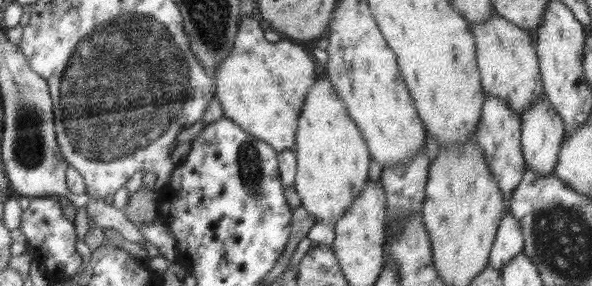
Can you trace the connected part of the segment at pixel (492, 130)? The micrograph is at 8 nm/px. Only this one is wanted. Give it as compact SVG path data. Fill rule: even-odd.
M485 95L482 115L480 115L474 138L486 157L486 163L490 166L492 176L498 181L502 197L505 198L505 214L510 213L509 198L524 175L525 160L521 149L521 120L516 115L516 111L512 111L512 107L506 103L506 99L496 95Z

